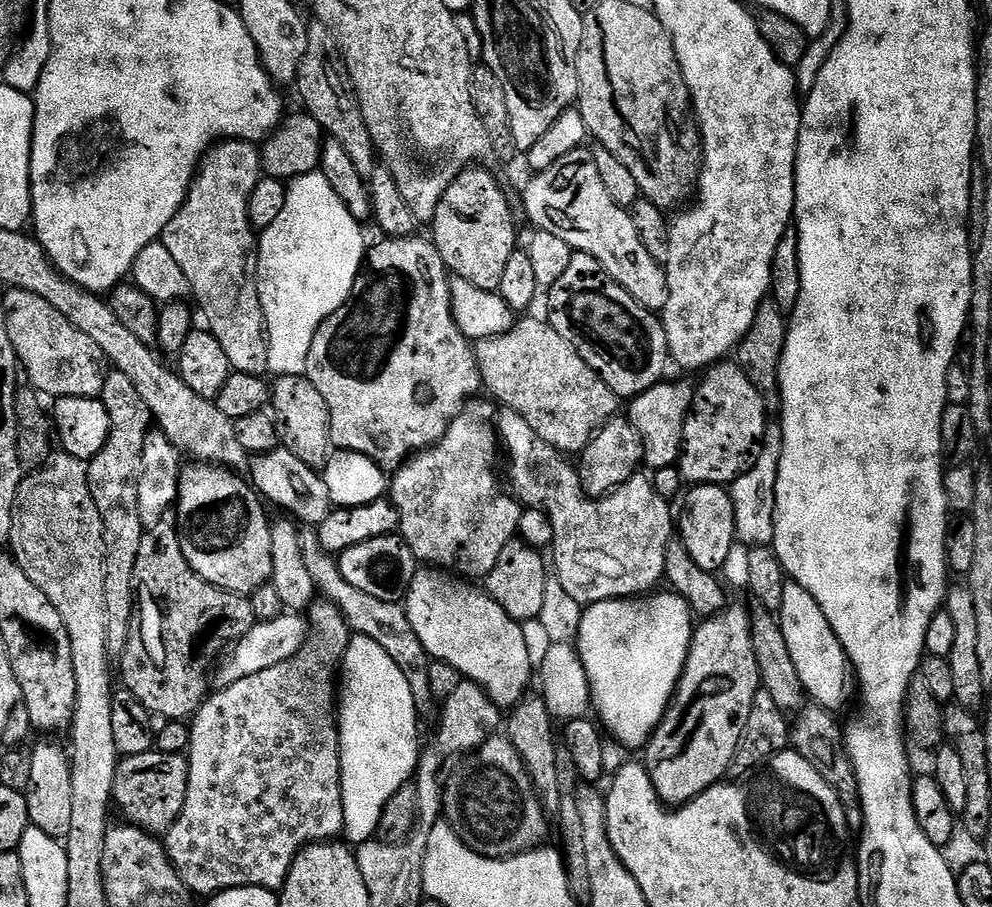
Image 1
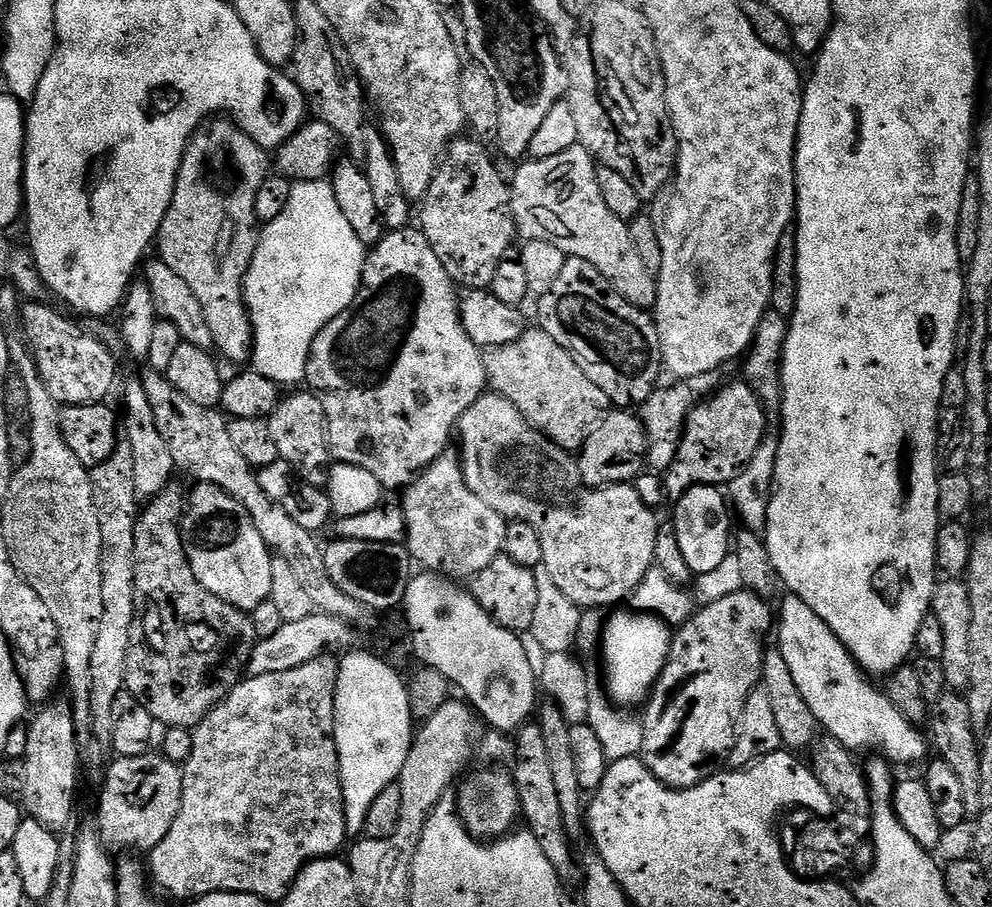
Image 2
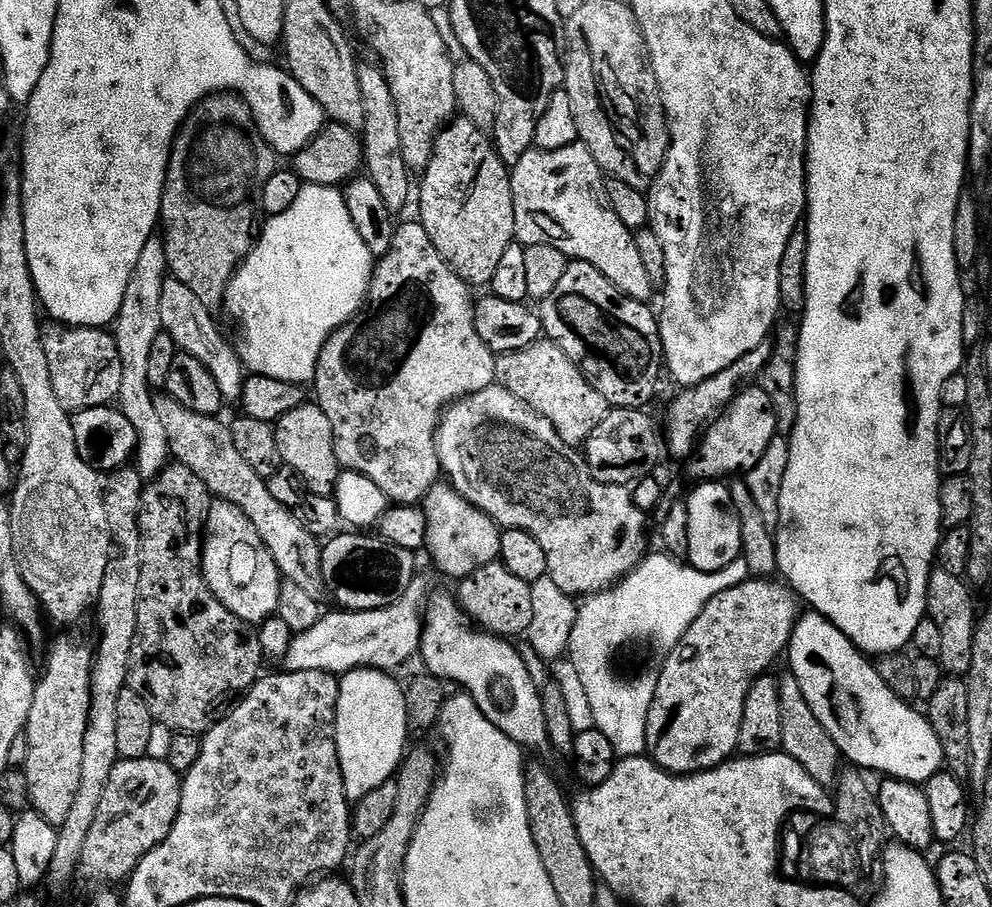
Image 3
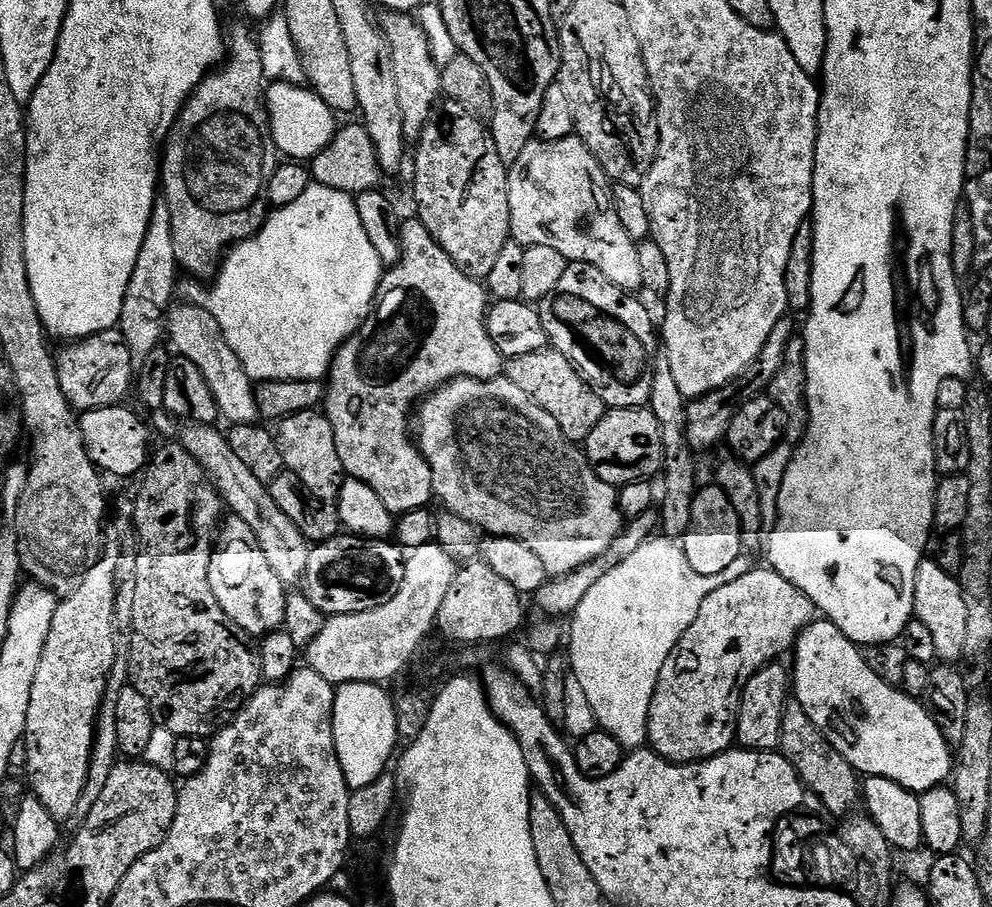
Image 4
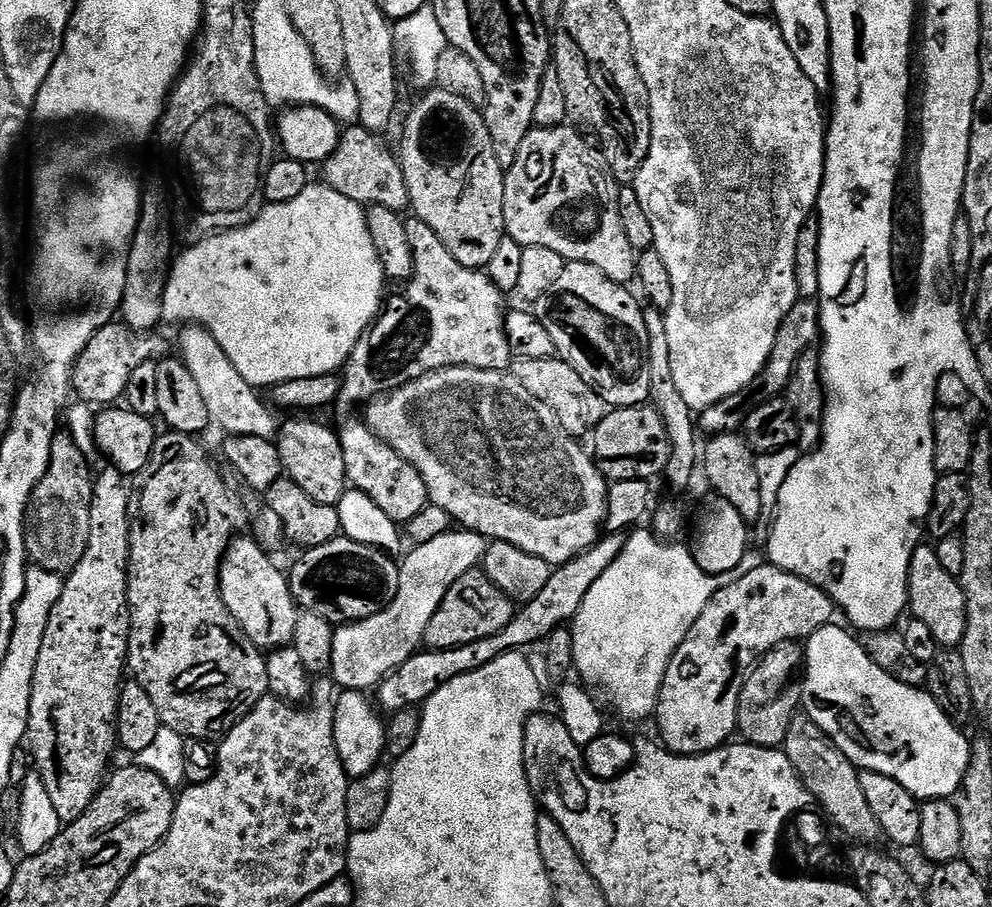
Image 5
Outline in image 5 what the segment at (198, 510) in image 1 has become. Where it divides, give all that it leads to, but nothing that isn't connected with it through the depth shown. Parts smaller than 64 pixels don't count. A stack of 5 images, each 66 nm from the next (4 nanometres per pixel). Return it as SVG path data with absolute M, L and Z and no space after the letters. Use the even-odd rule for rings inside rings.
M237 535L224 552L224 561L220 563L220 593L230 610L230 614L238 622L238 626L248 635L257 648L261 650L275 650L291 645L295 637L295 622L298 619L296 600L288 585L288 576L276 569L269 553L256 543L255 539L247 535Z

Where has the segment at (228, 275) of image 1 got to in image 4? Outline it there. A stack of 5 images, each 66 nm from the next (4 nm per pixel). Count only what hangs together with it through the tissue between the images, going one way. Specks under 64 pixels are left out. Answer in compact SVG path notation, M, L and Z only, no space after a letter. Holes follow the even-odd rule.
M236 24L226 36L226 59L215 70L208 73L204 80L188 96L188 101L184 103L184 108L178 114L174 126L168 132L168 138L162 145L162 200L167 204L170 210L170 226L174 232L174 254L176 263L181 269L184 268L192 276L208 276L219 269L222 263L222 257L227 253L233 244L238 244L242 240L248 240L256 235L260 230L262 215L260 208L256 205L256 199L265 195L268 187L270 174L274 174L278 163L278 153L276 143L272 137L272 128L268 124L268 110L266 107L266 77L264 67L262 66L262 54L260 46L255 35L252 36L243 28L242 25Z

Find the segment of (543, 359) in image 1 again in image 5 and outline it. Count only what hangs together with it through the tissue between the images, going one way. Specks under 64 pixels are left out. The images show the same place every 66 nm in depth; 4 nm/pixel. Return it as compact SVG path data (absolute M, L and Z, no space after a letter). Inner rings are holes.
M553 358L551 360L521 360L517 359L510 369L511 375L516 377L538 402L550 406L550 410L558 418L564 431L573 438L584 438L602 422L606 405L587 382L580 377L578 370L574 370L565 360Z

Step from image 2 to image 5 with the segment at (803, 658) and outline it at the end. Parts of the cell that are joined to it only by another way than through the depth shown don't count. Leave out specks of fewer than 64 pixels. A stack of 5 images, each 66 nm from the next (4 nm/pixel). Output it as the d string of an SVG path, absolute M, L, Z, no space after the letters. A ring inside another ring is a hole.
M833 622L822 626L813 636L808 637L803 645L804 649L804 675L802 677L802 708L816 725L832 740L832 744L851 764L855 764L857 769L866 772L877 772L878 774L886 774L890 778L894 778L894 782L898 782L901 786L906 786L906 790L910 790L910 794L917 800L923 802L926 800L946 800L955 797L956 792L960 788L962 778L966 774L966 766L969 762L969 756L972 753L972 745L969 737L964 737L958 725L949 718L942 706L938 706L938 702L934 702L934 698L924 688L911 688L906 686L900 680L896 679L893 673L882 670L878 666L874 666L874 662L870 662L870 658L866 654L866 650L862 647L859 639L847 627L839 628L839 623Z

